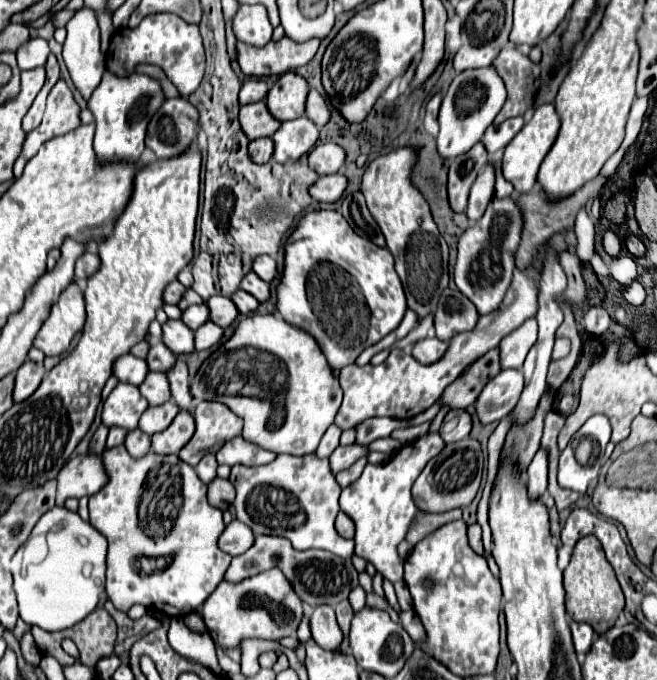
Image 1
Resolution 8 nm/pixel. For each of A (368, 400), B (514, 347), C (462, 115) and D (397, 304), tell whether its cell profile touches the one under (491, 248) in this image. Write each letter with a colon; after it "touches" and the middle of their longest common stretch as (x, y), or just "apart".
A: touches (504, 295)
B: apart
C: apart
D: apart

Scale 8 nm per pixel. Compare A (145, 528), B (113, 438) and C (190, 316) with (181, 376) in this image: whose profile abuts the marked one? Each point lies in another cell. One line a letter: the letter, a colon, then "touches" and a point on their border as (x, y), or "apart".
A: apart
B: apart
C: apart

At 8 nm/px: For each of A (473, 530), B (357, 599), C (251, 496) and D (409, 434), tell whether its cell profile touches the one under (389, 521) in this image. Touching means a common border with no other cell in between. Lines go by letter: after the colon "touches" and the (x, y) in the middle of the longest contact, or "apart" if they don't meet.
A: apart
B: apart
C: touches (338, 500)
D: touches (415, 439)

